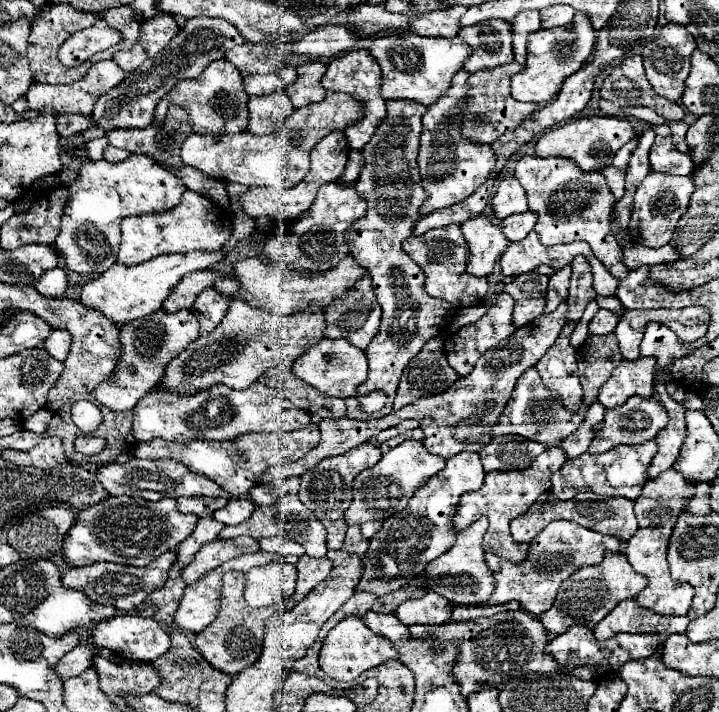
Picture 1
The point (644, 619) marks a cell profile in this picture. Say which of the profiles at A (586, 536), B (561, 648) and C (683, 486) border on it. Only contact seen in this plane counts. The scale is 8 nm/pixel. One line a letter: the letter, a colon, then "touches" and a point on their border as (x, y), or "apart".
A: apart
B: touches (594, 635)
C: touches (650, 609)

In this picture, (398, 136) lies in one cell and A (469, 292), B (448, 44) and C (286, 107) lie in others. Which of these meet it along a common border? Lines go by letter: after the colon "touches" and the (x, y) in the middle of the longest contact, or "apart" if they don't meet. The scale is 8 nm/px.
A: touches (424, 275)
B: touches (401, 99)
C: apart

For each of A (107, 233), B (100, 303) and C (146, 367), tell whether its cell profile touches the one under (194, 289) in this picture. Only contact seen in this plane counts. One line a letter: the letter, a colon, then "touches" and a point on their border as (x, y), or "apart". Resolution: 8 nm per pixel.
A: apart
B: touches (179, 281)
C: touches (174, 311)

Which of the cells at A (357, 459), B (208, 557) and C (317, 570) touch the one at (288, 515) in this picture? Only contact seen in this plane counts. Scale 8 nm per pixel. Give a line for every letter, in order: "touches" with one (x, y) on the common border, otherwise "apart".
A: touches (315, 517)
B: touches (239, 536)
C: touches (314, 557)

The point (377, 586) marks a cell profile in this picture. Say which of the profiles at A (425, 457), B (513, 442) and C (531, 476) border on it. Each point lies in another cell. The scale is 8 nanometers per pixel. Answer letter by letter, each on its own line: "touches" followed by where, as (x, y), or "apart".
A: touches (415, 492)
B: touches (481, 462)
C: touches (459, 500)

